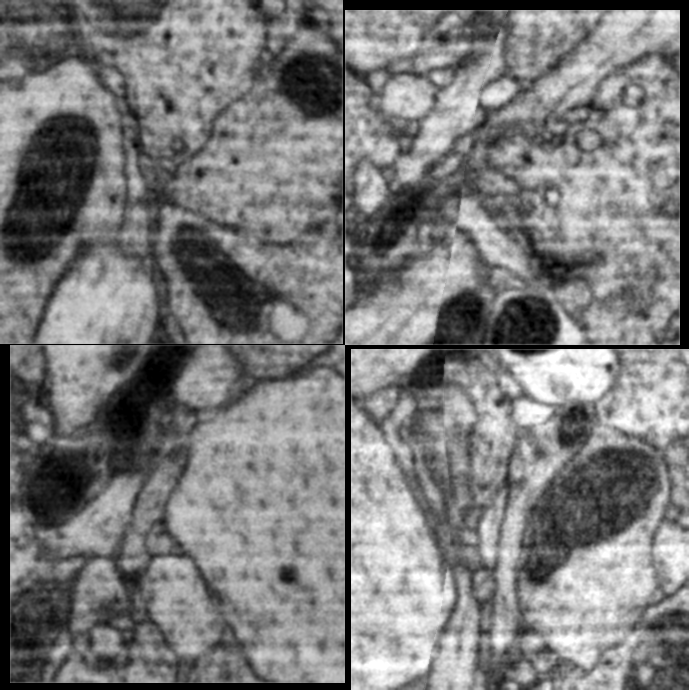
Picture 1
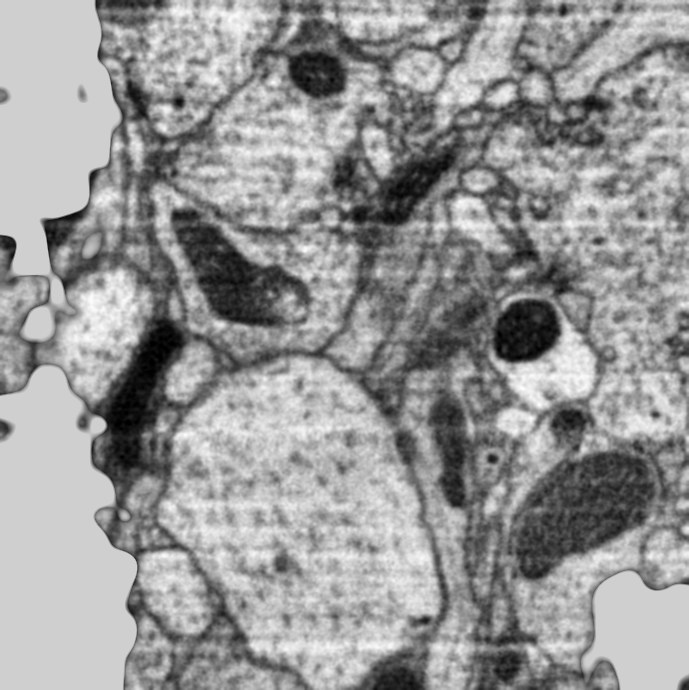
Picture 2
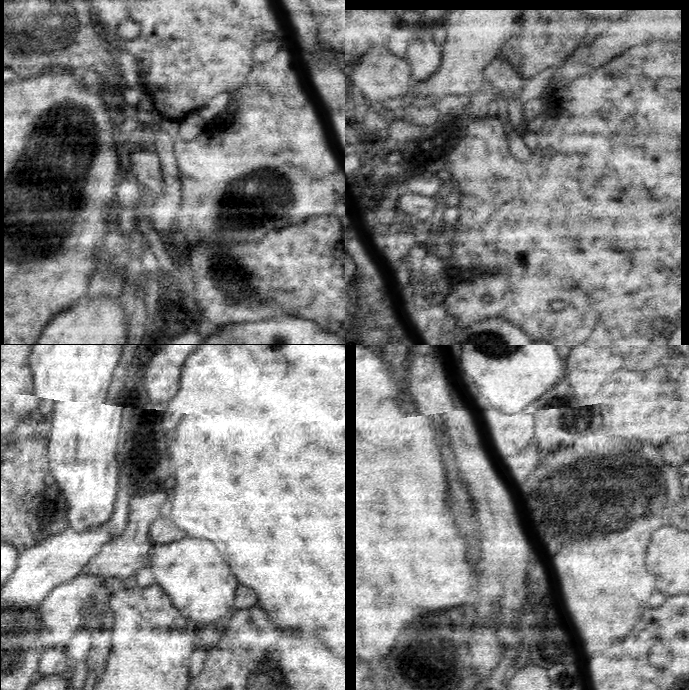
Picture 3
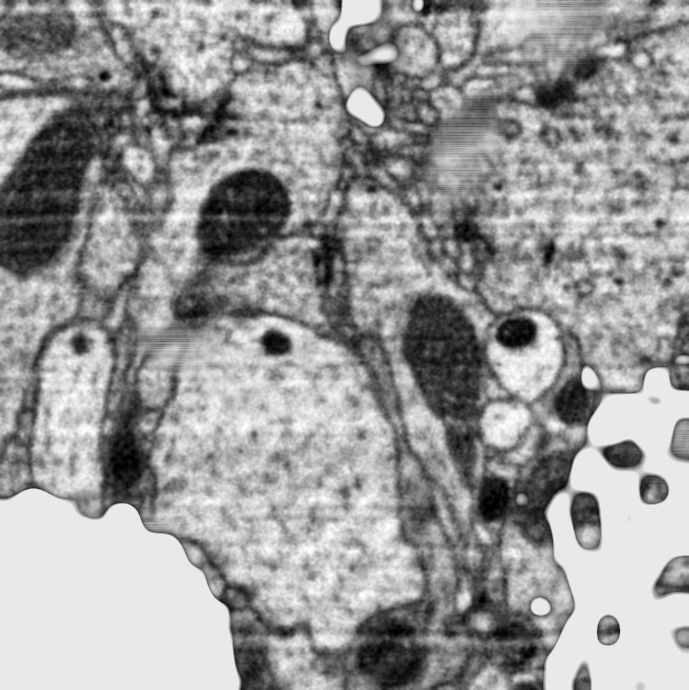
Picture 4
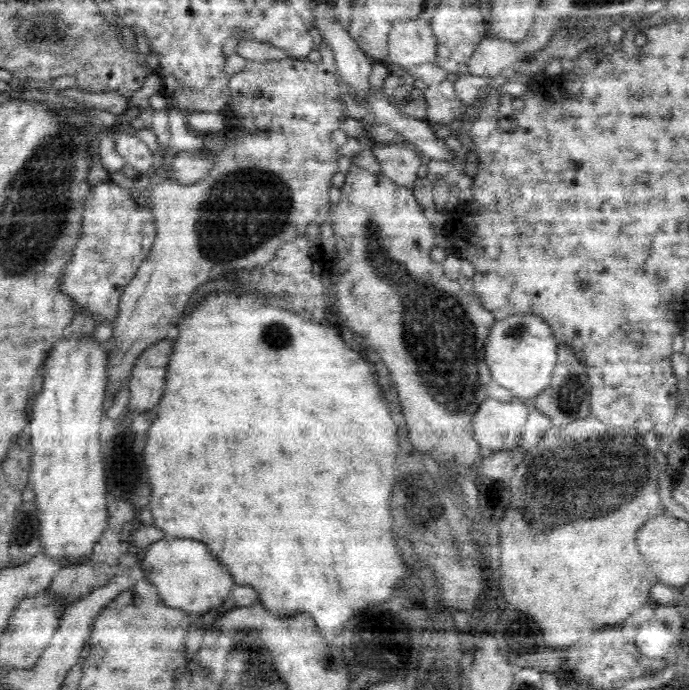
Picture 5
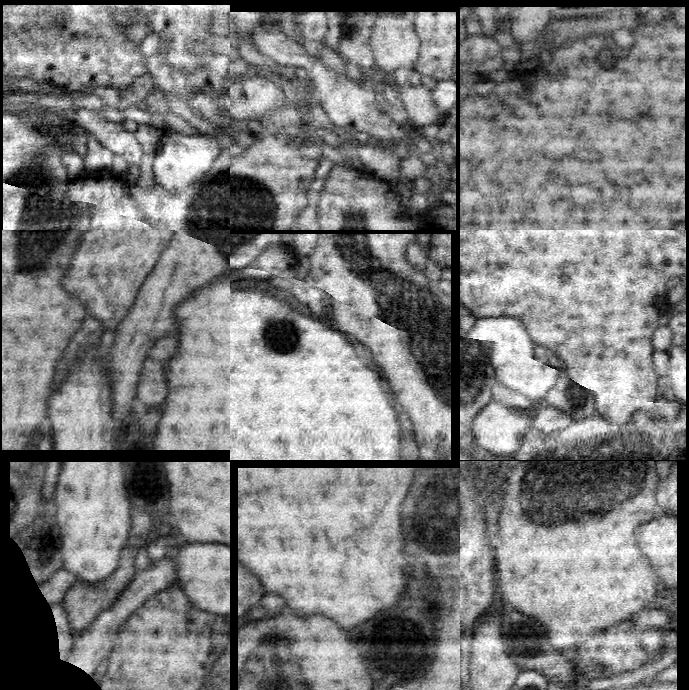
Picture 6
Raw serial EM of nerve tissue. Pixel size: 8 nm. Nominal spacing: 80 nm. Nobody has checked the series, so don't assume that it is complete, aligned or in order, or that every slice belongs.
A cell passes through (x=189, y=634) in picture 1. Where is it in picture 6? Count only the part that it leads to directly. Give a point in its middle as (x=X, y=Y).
(x=214, y=578)

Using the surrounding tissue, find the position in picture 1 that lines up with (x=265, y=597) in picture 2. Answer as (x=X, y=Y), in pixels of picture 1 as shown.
(x=272, y=602)

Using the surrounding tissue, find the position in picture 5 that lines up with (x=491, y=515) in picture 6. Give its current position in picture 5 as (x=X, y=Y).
(x=490, y=510)

